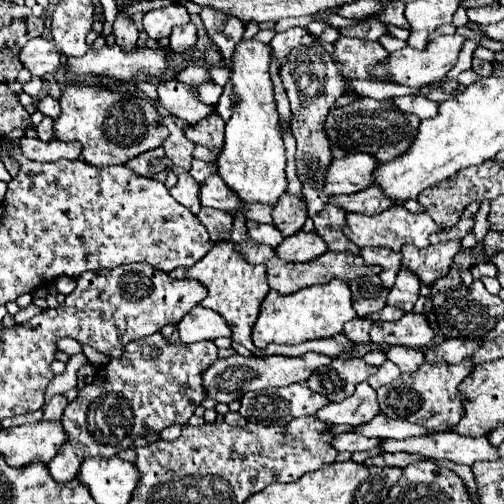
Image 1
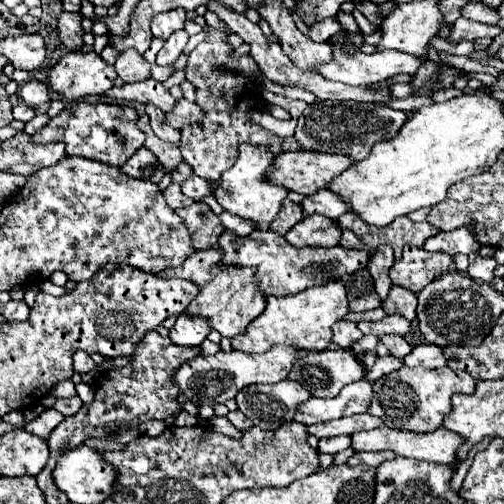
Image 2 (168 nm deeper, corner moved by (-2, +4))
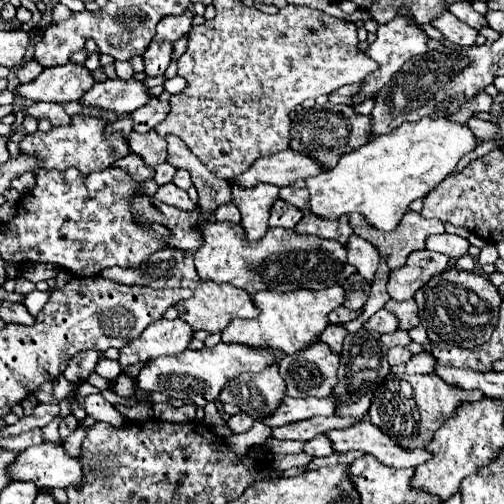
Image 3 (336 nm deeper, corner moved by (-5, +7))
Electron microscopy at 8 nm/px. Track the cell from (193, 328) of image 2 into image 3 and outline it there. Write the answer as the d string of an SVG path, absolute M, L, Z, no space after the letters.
M160 319L152 323L138 339L132 339L126 347L120 349L120 365L134 365L146 363L148 359L156 359L160 355L176 355L188 349L194 337L194 329L180 321Z

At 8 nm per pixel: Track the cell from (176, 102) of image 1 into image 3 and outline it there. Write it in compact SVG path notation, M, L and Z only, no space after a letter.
M106 79L102 83L94 83L92 89L88 93L84 93L84 97L80 99L86 105L94 105L94 107L102 107L102 109L110 109L116 113L132 113L138 107L148 105L148 101L152 99L148 87L142 81L136 79Z

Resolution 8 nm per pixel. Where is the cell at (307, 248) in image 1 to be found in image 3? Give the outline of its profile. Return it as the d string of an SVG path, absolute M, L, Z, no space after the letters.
M306 213L300 219L300 223L294 227L294 231L300 235L318 235L322 239L334 239L344 245L352 235L352 227L346 215L342 215L340 219L324 219L324 217L312 217L312 213Z

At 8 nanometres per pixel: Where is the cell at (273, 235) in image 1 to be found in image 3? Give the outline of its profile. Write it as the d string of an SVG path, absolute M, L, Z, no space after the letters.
M232 203L220 205L220 209L216 209L214 217L216 217L216 221L228 221L228 223L240 223L240 213L238 213L236 205L232 205Z

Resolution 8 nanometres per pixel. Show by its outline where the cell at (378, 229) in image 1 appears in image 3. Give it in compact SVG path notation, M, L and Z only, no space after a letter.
M408 211L402 217L400 225L388 233L368 225L368 221L364 221L364 217L360 217L358 213L350 213L348 217L354 233L370 241L380 251L380 255L388 257L390 269L402 267L412 251L426 249L428 235L444 233L444 223L440 219L426 219L414 211Z

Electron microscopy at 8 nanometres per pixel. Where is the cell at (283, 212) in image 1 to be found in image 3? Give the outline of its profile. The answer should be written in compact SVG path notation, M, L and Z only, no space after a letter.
M282 199L276 201L276 205L272 205L272 213L270 213L270 227L284 227L284 229L294 229L296 223L302 219L302 211Z

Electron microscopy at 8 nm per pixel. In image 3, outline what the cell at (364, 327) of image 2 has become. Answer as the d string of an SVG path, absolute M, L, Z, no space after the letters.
M380 309L378 313L374 313L366 323L364 323L364 327L368 329L368 331L378 331L378 333L392 333L392 331L396 331L398 327L400 327L400 323L398 323L398 317L396 315L392 315L390 311L386 311L386 309Z

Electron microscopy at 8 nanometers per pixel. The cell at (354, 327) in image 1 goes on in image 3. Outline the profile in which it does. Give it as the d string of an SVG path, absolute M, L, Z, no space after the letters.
M328 325L326 331L320 335L320 341L324 341L326 345L330 345L330 349L334 353L340 353L342 351L342 341L346 337L346 329L342 325Z

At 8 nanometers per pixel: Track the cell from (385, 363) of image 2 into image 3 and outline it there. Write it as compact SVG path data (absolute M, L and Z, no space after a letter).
M392 347L388 351L388 363L394 367L394 365L400 365L400 363L406 363L408 359L412 357L412 353L406 349L406 347Z

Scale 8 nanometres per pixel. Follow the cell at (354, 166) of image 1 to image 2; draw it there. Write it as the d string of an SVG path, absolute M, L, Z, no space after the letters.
M309 150L283 152L265 172L265 180L309 196L319 188L325 188L325 180L333 180L333 176L345 172L349 164L353 162L341 154L321 154Z

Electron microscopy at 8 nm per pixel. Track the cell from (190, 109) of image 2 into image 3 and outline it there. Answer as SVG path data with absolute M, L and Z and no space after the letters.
M152 99L148 105L136 109L132 113L132 121L134 121L134 129L138 133L148 133L150 129L154 129L160 121L164 121L164 117L168 115L168 101L160 101L160 99Z

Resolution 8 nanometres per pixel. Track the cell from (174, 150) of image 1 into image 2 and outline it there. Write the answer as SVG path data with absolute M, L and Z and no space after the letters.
M145 114L139 116L137 128L145 134L145 148L151 150L151 152L157 156L157 160L161 162L161 166L165 168L165 172L171 172L171 170L181 162L181 152L179 152L179 148L177 148L175 144L169 144L169 142L165 142L165 140L157 138L157 136L153 134L153 130L149 128L149 118L147 118Z

